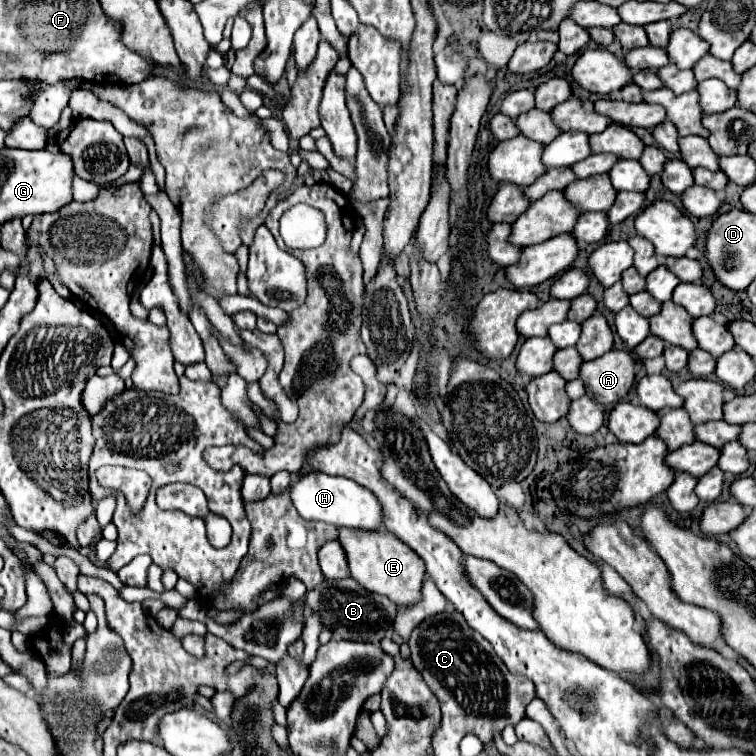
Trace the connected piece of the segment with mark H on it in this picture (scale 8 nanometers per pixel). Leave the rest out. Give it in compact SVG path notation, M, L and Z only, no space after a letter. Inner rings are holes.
M300 472L292 476L290 484L290 500L298 514L304 520L320 520L334 526L346 528L362 528L362 530L378 530L382 528L382 508L376 496L358 486L354 480L346 480L342 476L330 476L322 472Z

